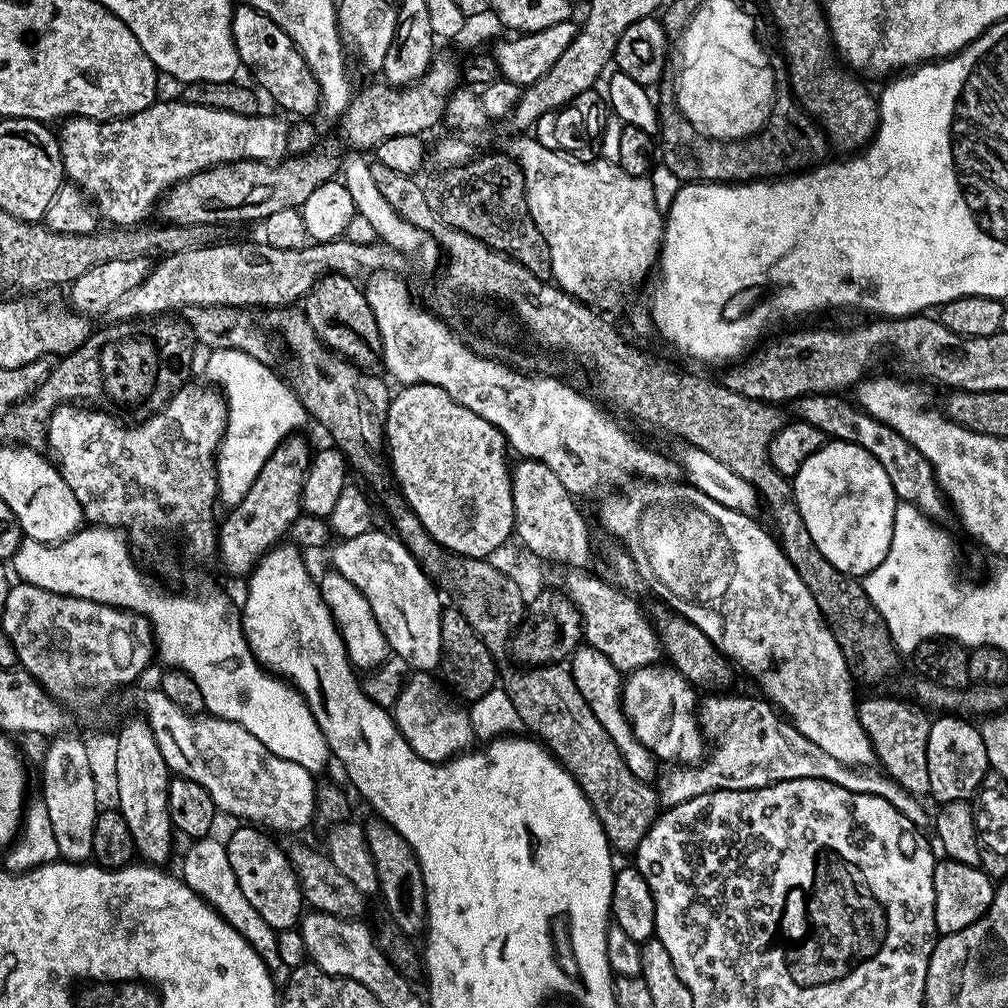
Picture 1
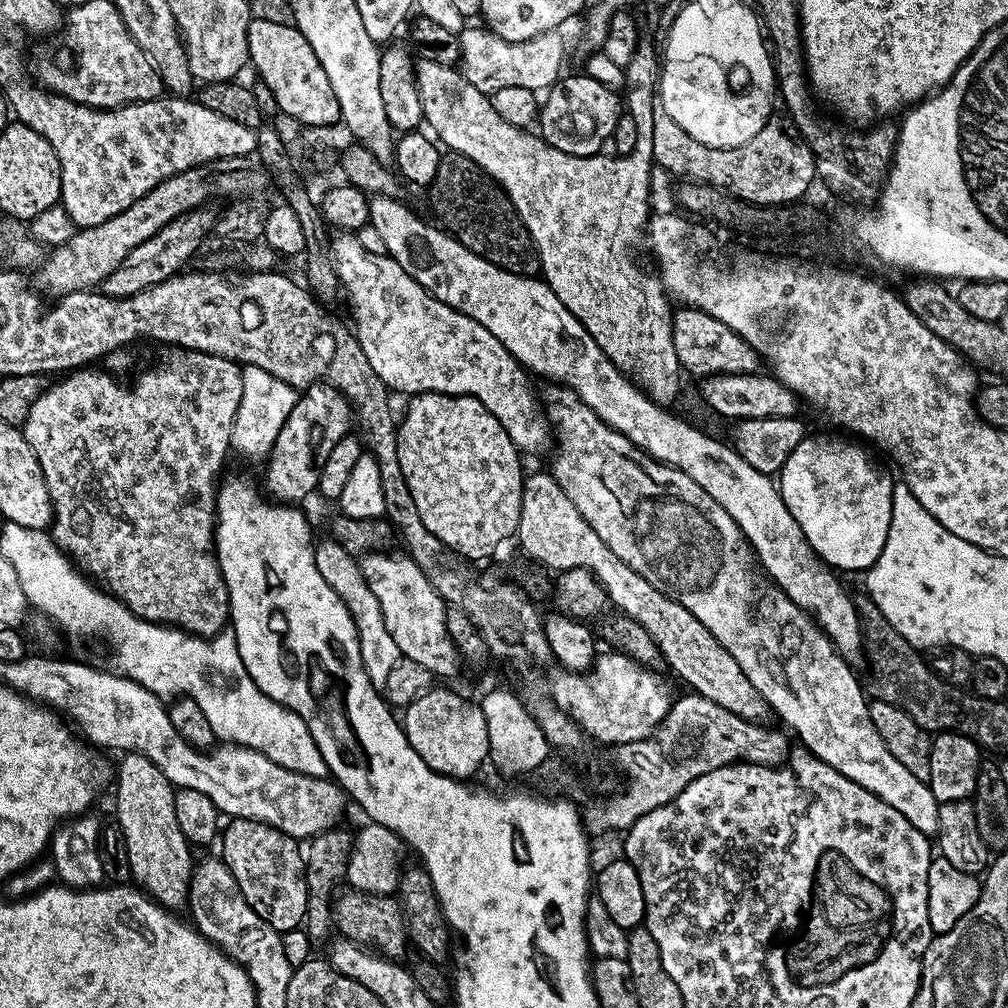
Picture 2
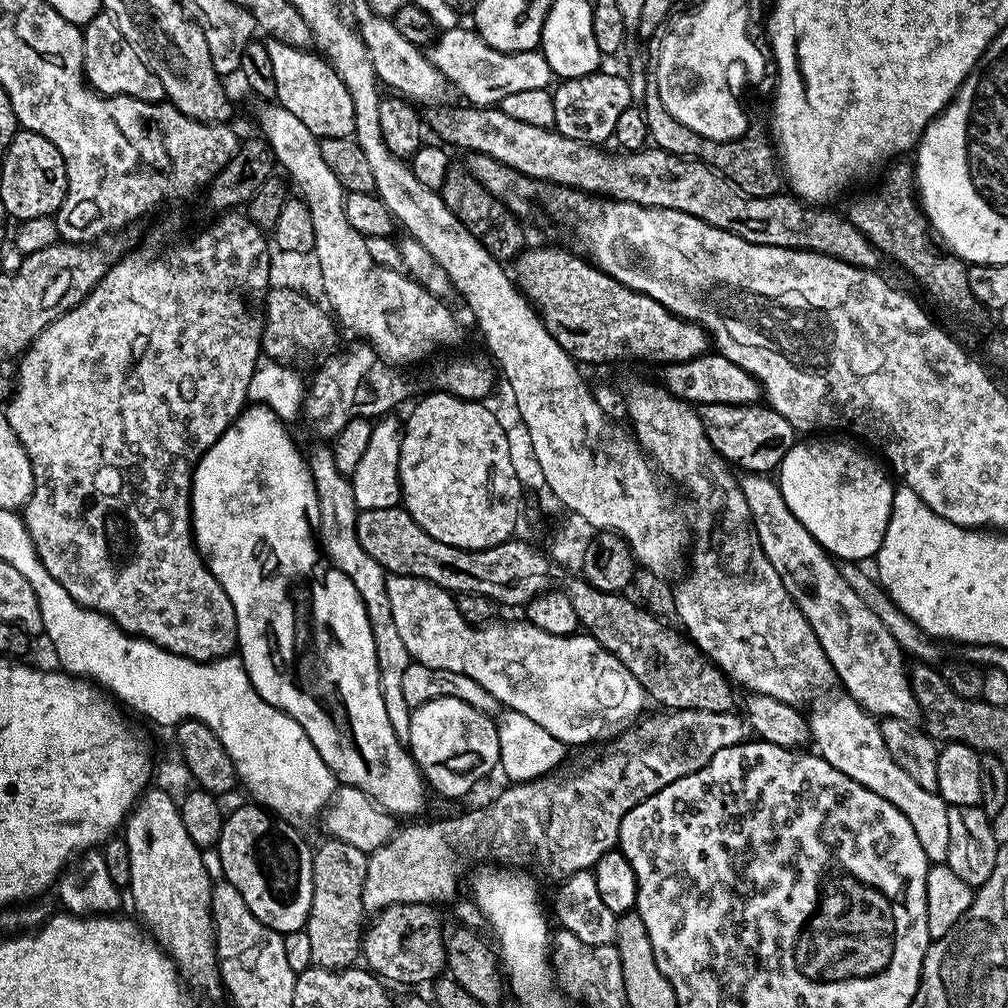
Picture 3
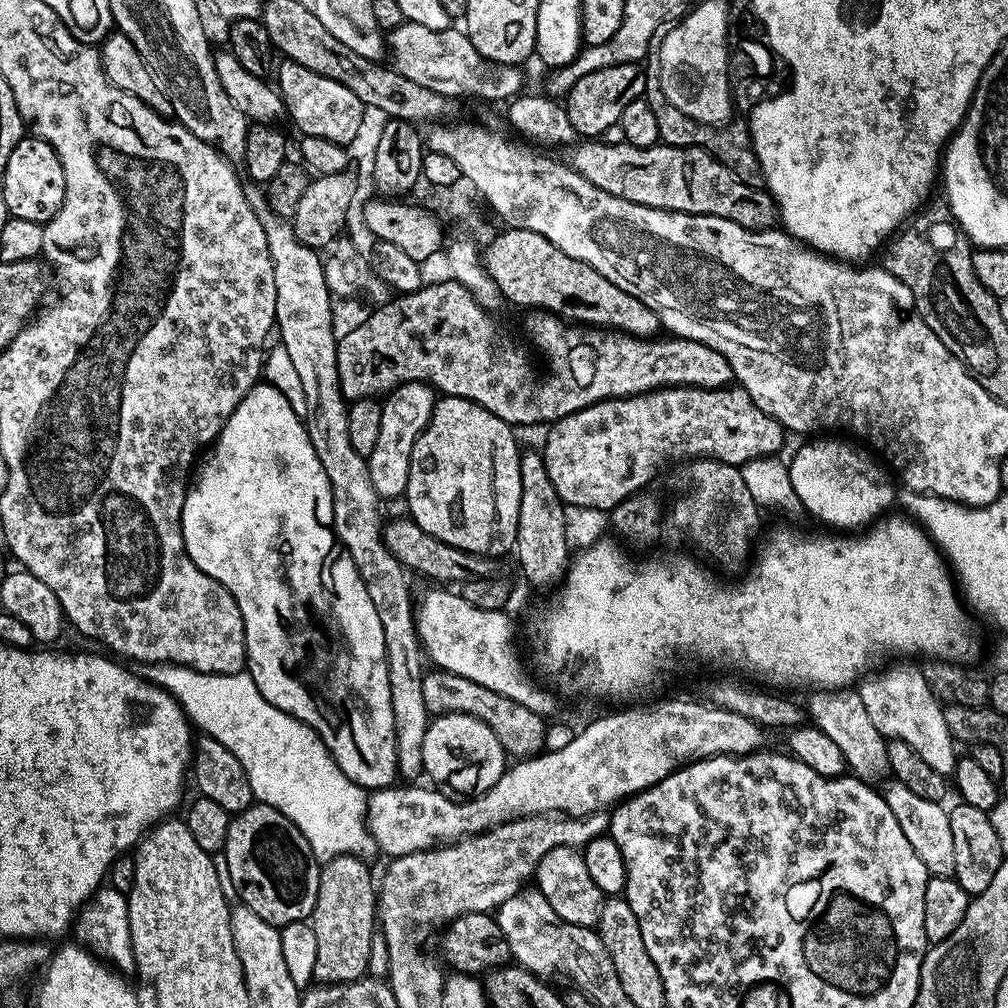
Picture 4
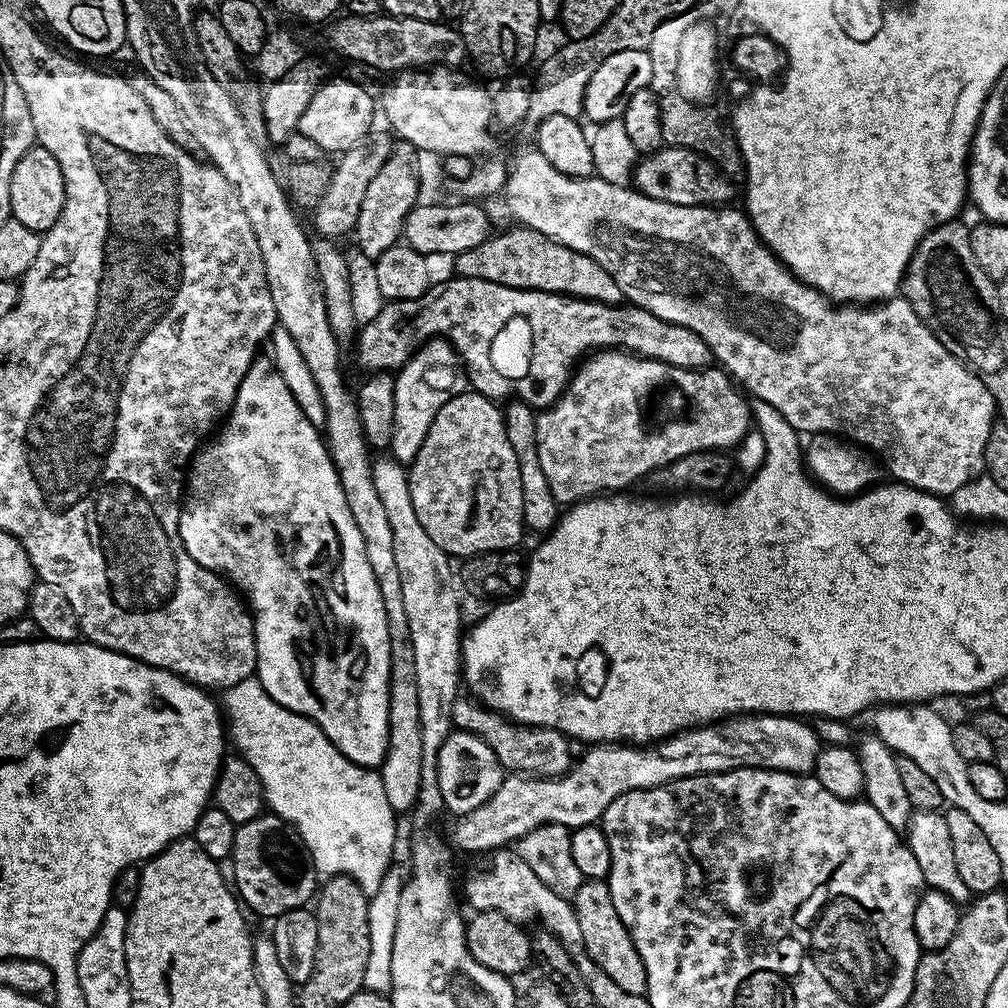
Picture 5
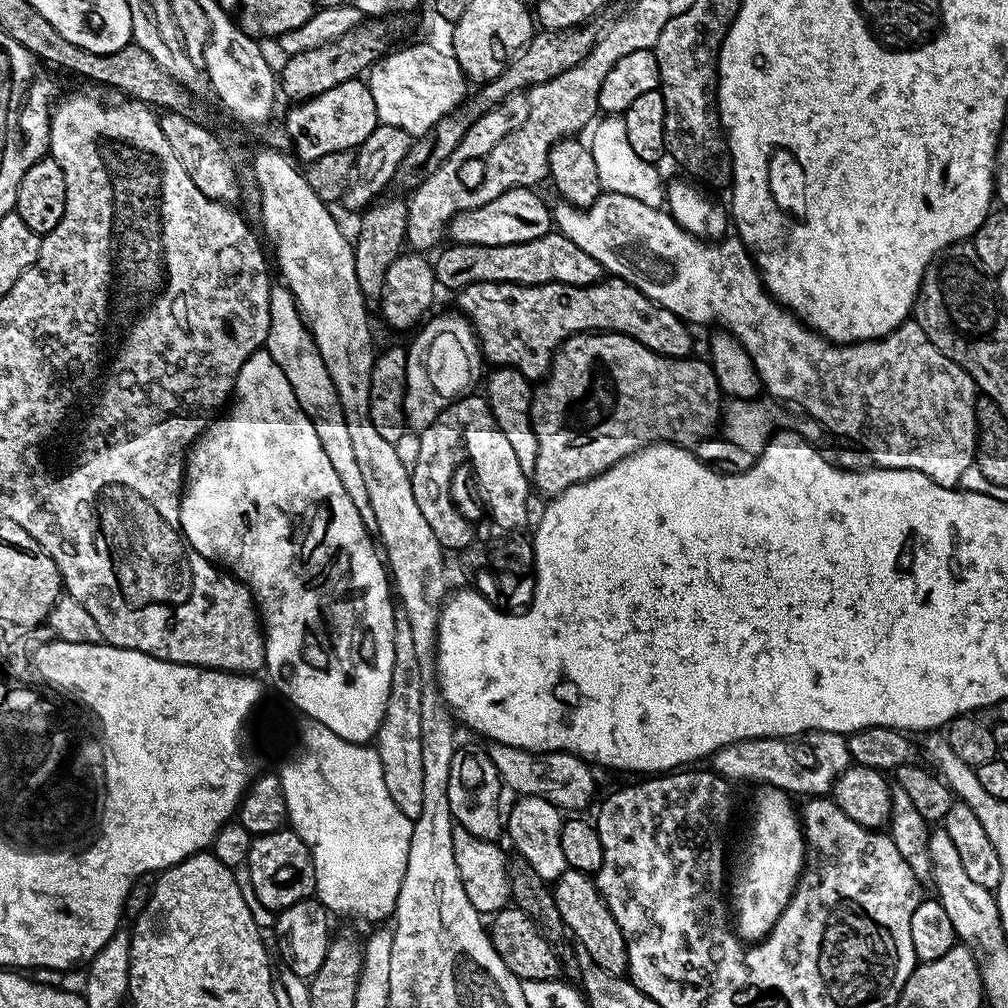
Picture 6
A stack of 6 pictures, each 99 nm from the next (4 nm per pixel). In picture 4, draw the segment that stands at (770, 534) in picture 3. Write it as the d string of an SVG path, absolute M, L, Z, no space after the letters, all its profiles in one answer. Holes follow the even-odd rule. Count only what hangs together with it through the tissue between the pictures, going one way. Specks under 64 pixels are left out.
M896 664L885 672L874 672L858 684L862 703L874 726L888 740L906 742L910 750L922 754L923 760L934 766L938 774L951 777L956 770L957 745L953 741L952 731L946 726L944 708L936 701L927 678L912 664Z

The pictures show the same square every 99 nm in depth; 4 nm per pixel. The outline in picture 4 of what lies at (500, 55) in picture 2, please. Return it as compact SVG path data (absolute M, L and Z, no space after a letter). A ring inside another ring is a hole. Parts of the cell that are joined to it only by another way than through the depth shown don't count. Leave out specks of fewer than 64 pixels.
M407 22L391 29L386 36L390 49L390 60L396 71L434 90L443 96L465 98L464 96L481 96L484 100L501 100L507 102L513 96L525 91L524 76L515 64L496 64L492 60L483 60L474 50L470 38L463 31L456 32L455 27L446 30L426 30L426 26Z

